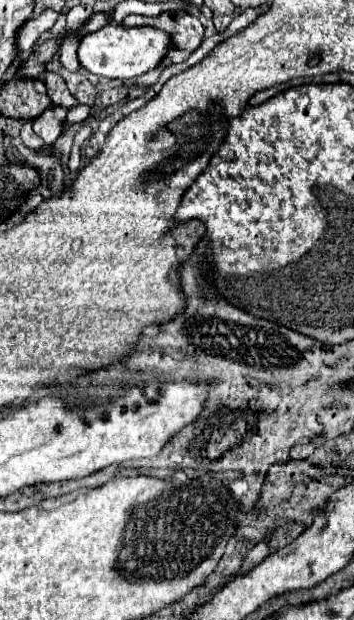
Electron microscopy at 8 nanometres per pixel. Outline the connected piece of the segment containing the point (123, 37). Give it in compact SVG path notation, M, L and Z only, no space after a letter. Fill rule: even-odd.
M106 25L106 29L98 29L82 37L78 47L80 65L100 77L108 79L136 79L152 69L156 69L172 49L172 37L156 27L124 27L124 25Z

